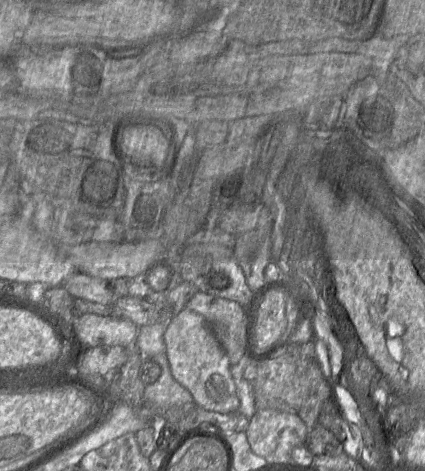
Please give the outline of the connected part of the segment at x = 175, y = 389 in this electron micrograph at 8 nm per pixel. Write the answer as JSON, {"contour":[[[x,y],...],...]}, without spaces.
{"contour":[[[166,352],[156,354],[152,360],[160,366],[161,374],[155,382],[145,385],[143,405],[138,409],[150,427],[167,426],[152,411],[165,411],[194,400],[191,393],[173,378]]]}

